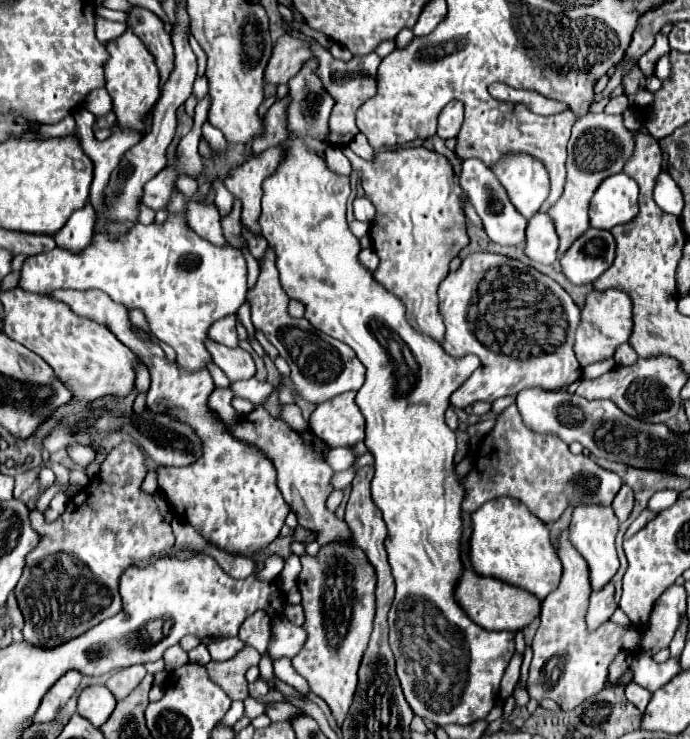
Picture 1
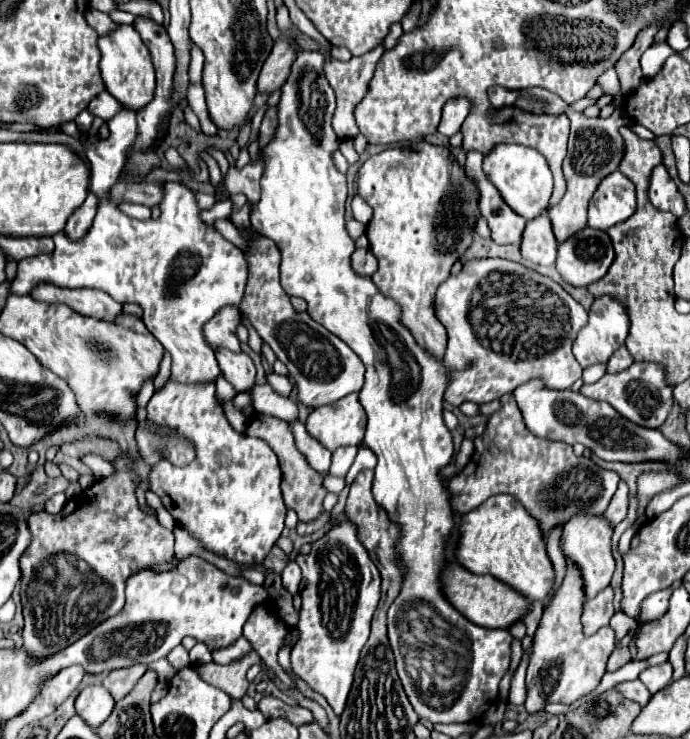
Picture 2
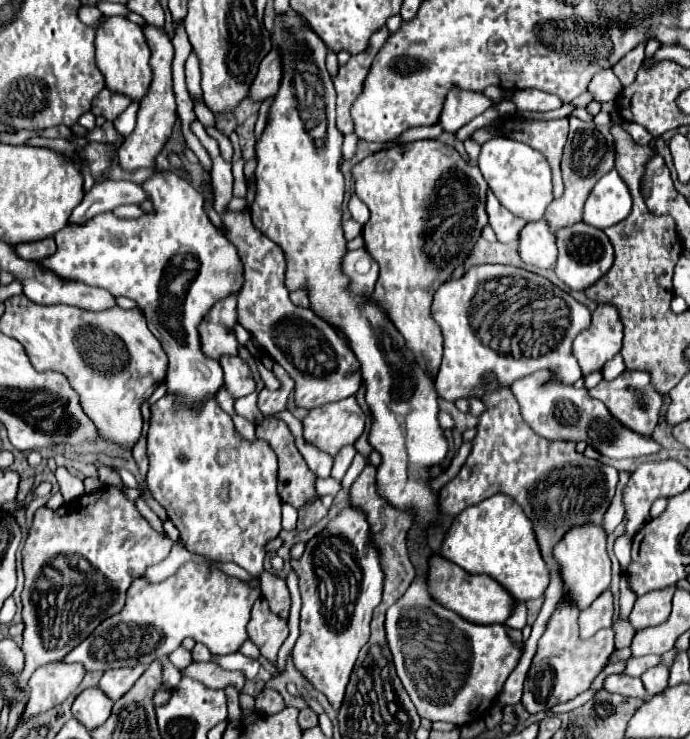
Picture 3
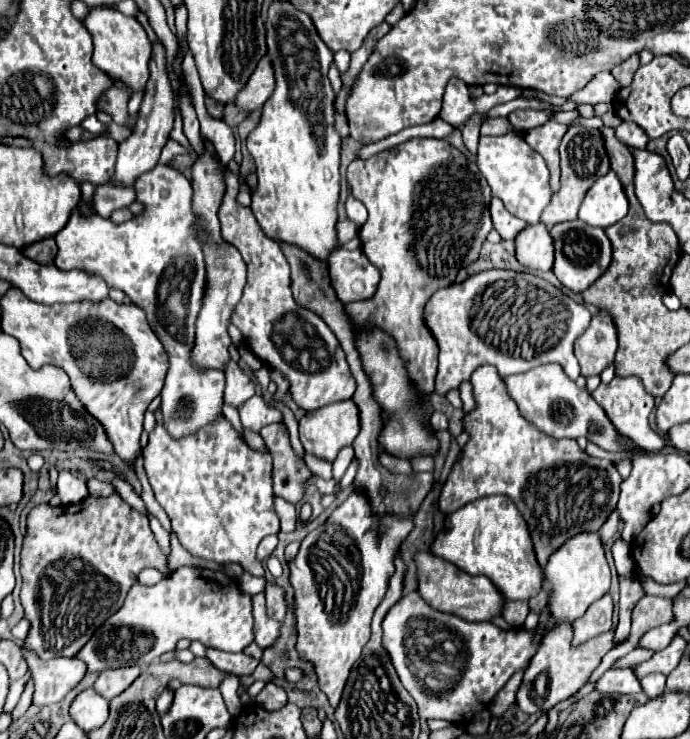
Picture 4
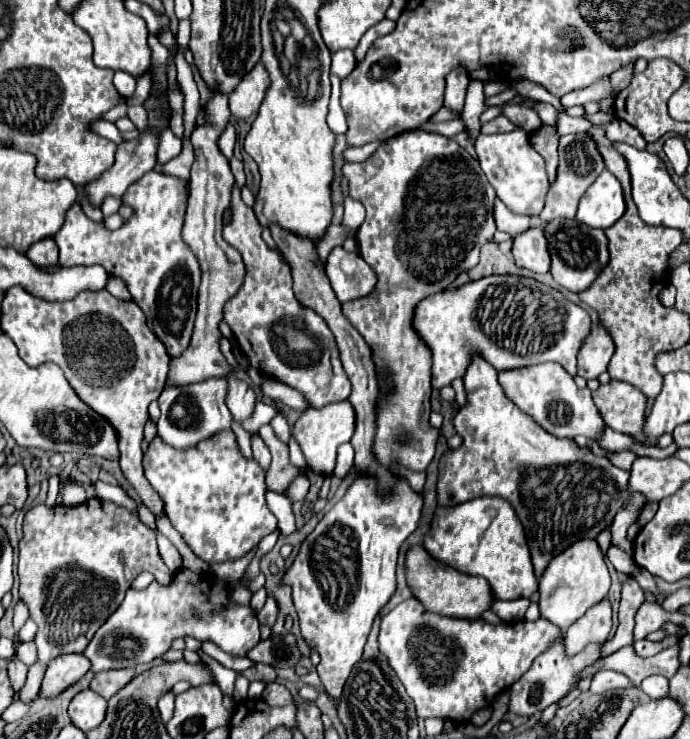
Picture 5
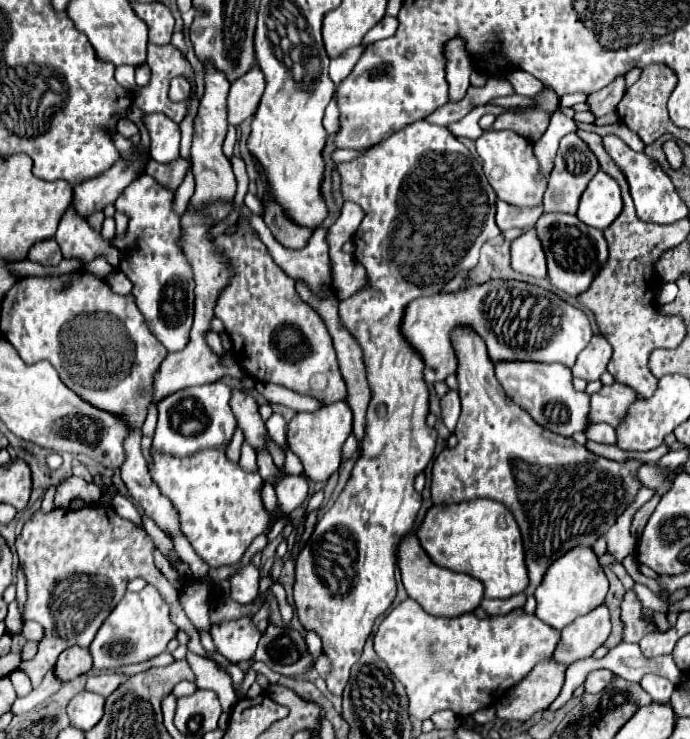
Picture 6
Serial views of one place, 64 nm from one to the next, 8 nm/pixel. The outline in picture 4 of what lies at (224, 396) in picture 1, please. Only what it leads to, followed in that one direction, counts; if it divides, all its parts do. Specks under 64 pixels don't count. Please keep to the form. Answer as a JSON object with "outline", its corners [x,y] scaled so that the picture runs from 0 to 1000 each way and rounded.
{"outline":[[[354,579],[354,595],[357,595],[357,601],[362,604],[362,606],[368,606],[368,609],[383,609],[386,604],[383,604],[383,595],[377,593],[377,587],[374,585],[365,585],[365,582],[359,582],[359,579]]]}

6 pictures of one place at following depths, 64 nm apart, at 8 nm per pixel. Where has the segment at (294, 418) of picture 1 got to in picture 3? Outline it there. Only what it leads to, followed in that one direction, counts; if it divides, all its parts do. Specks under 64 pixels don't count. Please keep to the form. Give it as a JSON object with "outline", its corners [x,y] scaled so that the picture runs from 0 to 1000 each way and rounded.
{"outline":[[[397,493],[397,506],[409,517],[409,525],[400,528],[400,530],[394,530],[388,525],[380,525],[377,533],[374,533],[374,552],[386,563],[417,555],[414,541],[417,541],[417,533],[423,530],[423,525],[426,525],[426,514],[417,509],[417,503],[406,493]]]}

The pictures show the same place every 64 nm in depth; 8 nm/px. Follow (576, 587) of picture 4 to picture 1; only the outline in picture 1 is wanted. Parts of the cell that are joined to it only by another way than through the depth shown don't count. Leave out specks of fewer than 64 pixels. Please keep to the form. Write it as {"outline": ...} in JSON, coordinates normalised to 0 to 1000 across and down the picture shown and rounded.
{"outline":[[[841,682],[832,687],[829,706],[826,706],[826,731],[855,766],[858,798],[870,798],[896,774],[899,758],[896,758],[896,747],[893,747],[893,736],[890,736],[893,723],[896,723],[896,701],[893,701],[887,685]]]}

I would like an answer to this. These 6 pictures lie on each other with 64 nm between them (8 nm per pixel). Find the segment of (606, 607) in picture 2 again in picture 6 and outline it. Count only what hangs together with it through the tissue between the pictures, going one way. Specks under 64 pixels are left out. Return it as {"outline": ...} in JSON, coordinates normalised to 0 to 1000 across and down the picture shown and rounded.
{"outline":[[[867,820],[864,825],[841,834],[814,853],[814,863],[803,880],[803,890],[820,899],[852,890],[861,885],[867,874],[878,869],[881,858],[884,828],[878,820]]]}

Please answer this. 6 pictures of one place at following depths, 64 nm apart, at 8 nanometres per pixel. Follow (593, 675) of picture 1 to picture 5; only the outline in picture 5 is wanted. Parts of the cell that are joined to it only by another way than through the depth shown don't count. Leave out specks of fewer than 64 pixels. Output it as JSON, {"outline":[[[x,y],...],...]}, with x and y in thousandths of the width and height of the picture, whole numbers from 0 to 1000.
{"outline":[[[812,861],[812,866],[806,866],[806,871],[800,871],[800,877],[794,877],[794,882],[786,882],[771,896],[771,904],[742,928],[736,961],[745,966],[754,966],[754,969],[771,969],[774,963],[786,963],[797,953],[817,945],[826,936],[826,931],[838,923],[841,909],[846,904],[858,901],[864,893],[870,893],[870,888],[872,888],[872,871],[852,871],[852,877],[846,877],[835,888],[823,888],[817,882],[817,866]]]}

